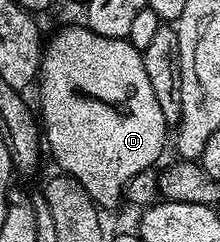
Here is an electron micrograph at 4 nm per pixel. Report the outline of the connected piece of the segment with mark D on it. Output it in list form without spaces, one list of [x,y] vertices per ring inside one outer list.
[[[86,25],[64,27],[52,40],[47,40],[42,51],[38,88],[40,103],[38,115],[42,120],[42,139],[52,150],[52,159],[65,175],[74,177],[96,206],[101,209],[116,207],[120,194],[138,173],[155,168],[164,142],[169,142],[170,125],[162,115],[162,108],[154,97],[153,86],[146,77],[142,53],[127,39],[111,39],[94,33]]]

